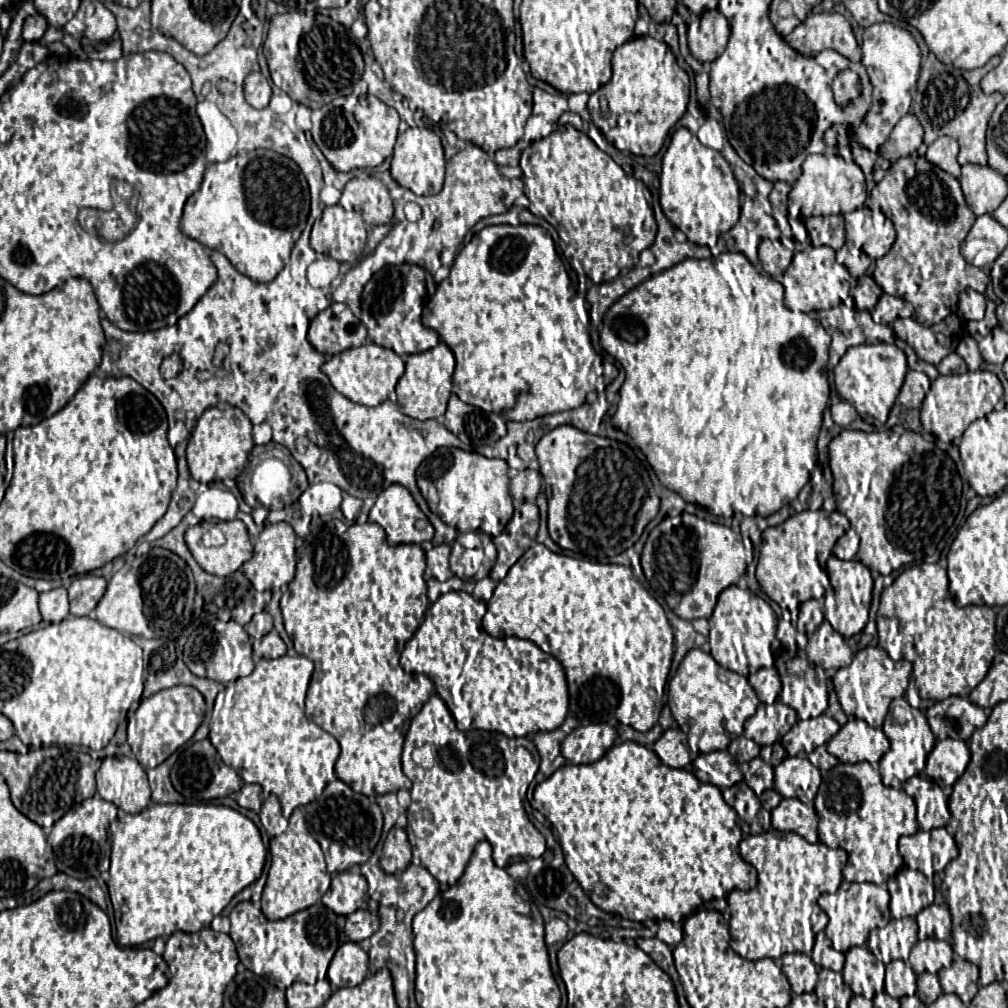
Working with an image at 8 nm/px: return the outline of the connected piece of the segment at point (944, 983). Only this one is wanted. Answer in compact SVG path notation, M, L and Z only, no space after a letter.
M955 958L951 968L939 972L939 982L943 992L957 994L965 1006L969 1006L969 1002L979 990L977 980L979 980L979 968L961 958Z

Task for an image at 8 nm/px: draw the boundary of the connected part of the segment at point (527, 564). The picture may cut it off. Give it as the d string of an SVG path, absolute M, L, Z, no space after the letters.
M543 544L531 546L509 570L509 574L497 584L493 598L487 604L487 614L483 616L483 628L495 636L495 638L507 638L507 636L517 636L523 640L535 642L539 648L555 656L567 674L567 684L569 684L569 708L571 714L581 722L581 724L591 724L591 722L607 722L611 726L615 724L625 724L631 726L639 732L647 732L656 724L655 708L665 694L668 676L671 668L671 658L673 658L673 628L661 608L661 604L641 586L641 582L635 578L633 570L629 566L617 566L617 564L599 564L599 562L587 562L587 560L577 560L571 556L555 554L547 550Z

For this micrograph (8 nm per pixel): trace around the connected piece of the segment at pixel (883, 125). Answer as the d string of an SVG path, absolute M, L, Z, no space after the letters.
M875 22L865 28L863 34L863 66L873 84L873 102L867 118L863 118L863 126L855 128L855 140L867 148L877 152L889 138L895 124L910 109L911 90L916 87L921 72L921 50L909 30L895 26L891 22Z

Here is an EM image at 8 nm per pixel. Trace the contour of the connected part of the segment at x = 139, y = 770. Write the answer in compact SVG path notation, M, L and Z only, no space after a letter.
M105 758L96 773L97 792L117 808L139 814L151 800L145 768L135 758Z

